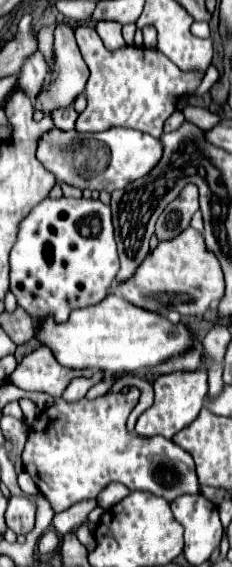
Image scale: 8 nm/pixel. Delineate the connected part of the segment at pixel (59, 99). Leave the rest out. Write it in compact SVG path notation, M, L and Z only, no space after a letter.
M56 23L54 27L54 63L52 63L52 73L44 79L42 91L34 99L34 107L38 111L50 113L60 107L68 107L74 103L74 99L84 91L84 83L88 81L88 67L76 47L74 39L74 29L68 23Z

